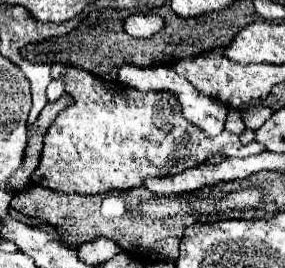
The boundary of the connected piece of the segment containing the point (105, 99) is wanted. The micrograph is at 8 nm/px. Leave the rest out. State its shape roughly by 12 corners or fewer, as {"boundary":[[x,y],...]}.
{"boundary":[[84,69],[32,185],[96,195],[212,155],[262,153],[188,123],[172,93]]}

